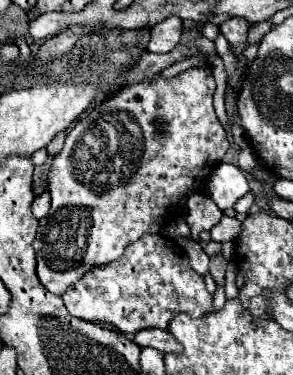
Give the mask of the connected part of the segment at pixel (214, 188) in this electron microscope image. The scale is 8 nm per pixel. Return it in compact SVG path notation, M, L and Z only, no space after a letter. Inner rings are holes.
M220 163L208 181L208 195L214 199L214 203L226 211L234 207L234 203L250 191L246 175L240 167L230 163Z

